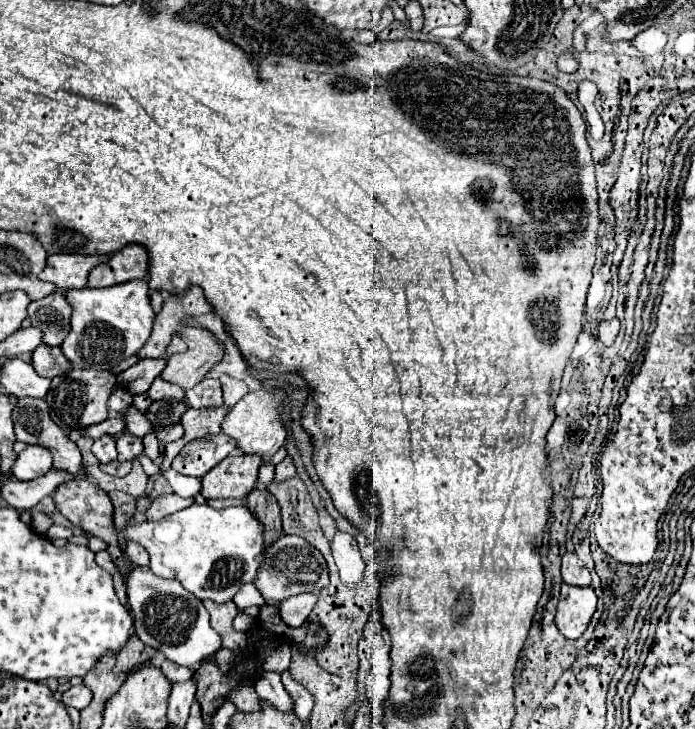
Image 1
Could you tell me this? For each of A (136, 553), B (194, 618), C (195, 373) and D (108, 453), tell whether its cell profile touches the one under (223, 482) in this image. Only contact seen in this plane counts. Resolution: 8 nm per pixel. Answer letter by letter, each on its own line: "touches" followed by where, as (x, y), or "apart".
A: apart
B: apart
C: apart
D: apart

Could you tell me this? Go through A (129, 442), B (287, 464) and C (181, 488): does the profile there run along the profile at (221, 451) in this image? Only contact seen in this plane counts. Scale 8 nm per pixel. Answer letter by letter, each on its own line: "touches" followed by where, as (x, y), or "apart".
A: apart
B: apart
C: touches (185, 474)

